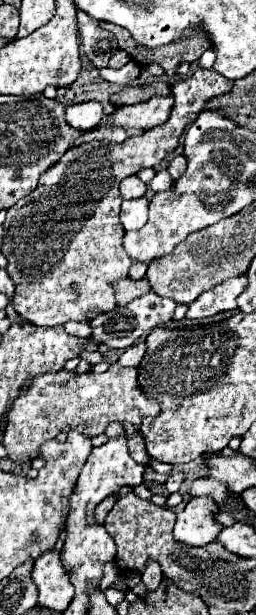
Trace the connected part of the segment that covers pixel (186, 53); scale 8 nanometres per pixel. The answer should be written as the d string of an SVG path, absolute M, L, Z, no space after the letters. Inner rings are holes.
M99 21L99 25L117 37L119 49L127 51L135 63L139 65L159 63L167 75L175 75L175 67L179 63L183 61L193 63L199 59L203 51L211 49L207 33L203 33L201 29L195 29L195 33L187 37L179 37L179 41L171 41L171 45L163 45L159 49L143 49L143 45L135 45L135 39L127 33L127 29L119 29L119 25L111 25L105 21Z

